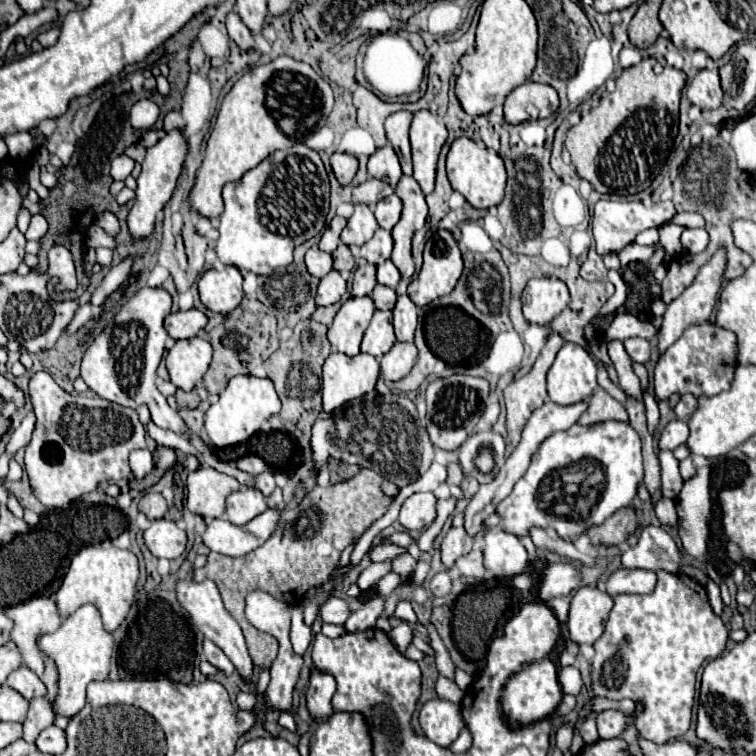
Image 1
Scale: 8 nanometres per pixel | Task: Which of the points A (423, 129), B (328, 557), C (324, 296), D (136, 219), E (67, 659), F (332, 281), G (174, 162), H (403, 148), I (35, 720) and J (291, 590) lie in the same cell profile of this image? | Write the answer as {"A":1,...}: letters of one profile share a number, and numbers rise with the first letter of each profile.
{"A":1,"B":2,"C":3,"D":4,"E":5,"F":3,"G":4,"H":6,"I":7,"J":2}

